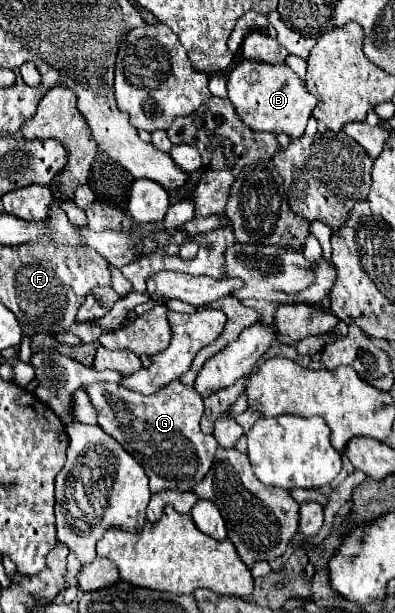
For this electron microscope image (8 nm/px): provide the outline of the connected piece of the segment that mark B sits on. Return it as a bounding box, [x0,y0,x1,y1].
[227,61,315,137]

